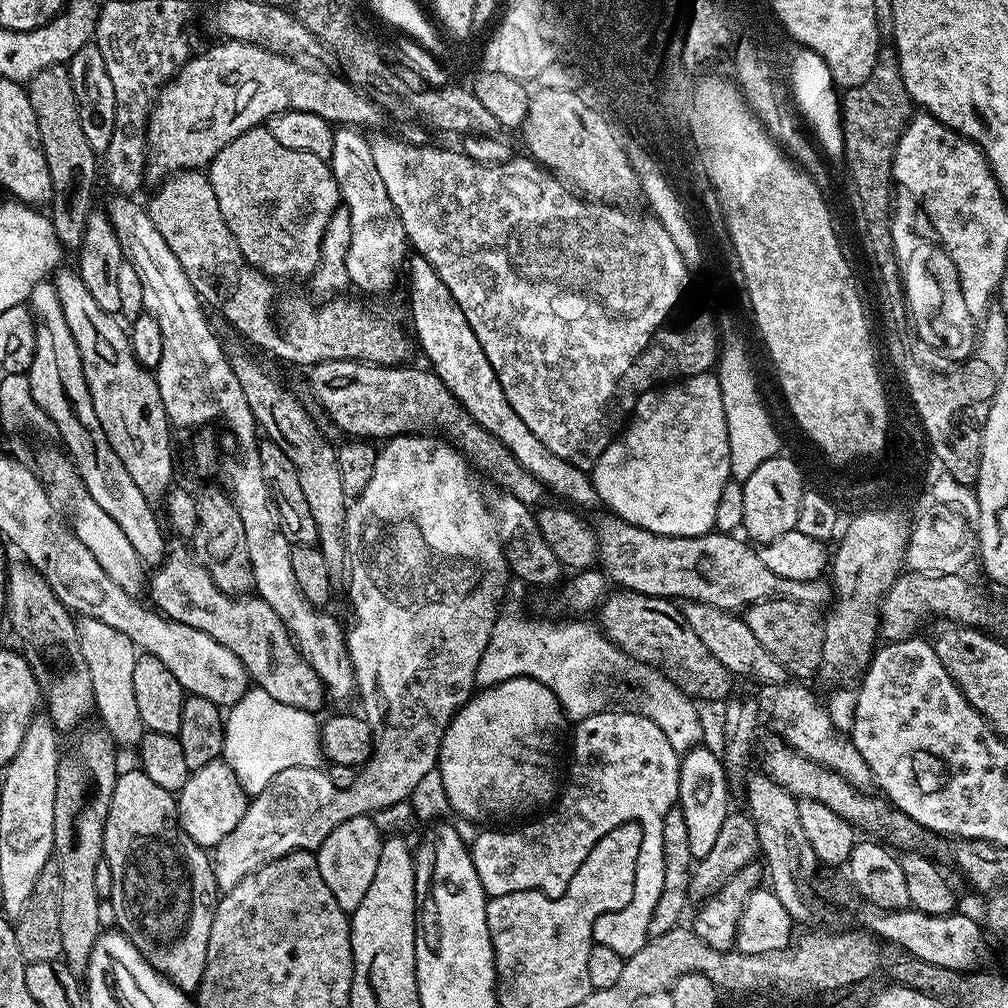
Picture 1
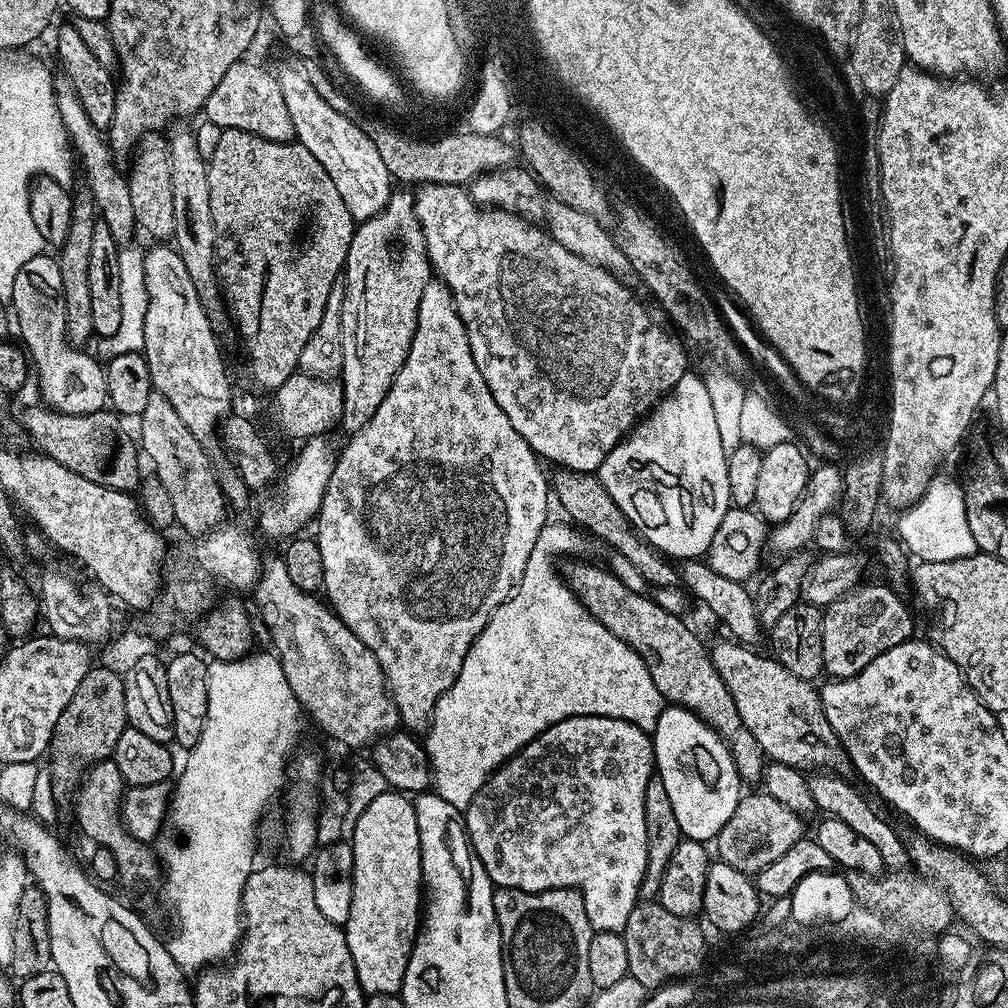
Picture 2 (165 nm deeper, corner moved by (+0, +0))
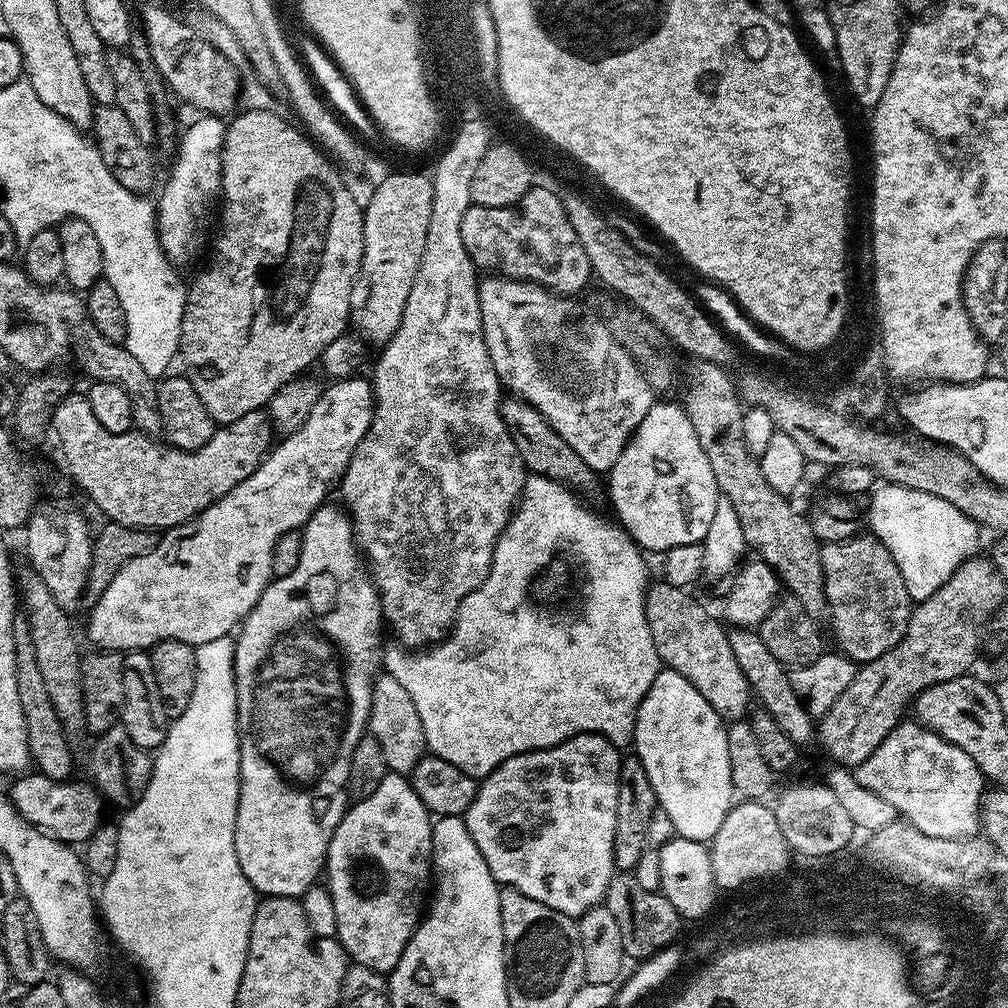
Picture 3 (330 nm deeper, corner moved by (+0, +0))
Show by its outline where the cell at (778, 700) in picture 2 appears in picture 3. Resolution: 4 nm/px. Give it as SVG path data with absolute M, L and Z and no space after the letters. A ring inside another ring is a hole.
M663 582L649 583L644 605L650 638L654 638L654 650L658 650L661 665L673 668L691 682L694 690L714 706L721 720L745 719L750 712L748 703L753 703L754 697L746 682L746 674L742 674L742 666L738 666L738 658L734 658L734 650L730 650L725 625L719 619L716 621L690 593L688 588Z

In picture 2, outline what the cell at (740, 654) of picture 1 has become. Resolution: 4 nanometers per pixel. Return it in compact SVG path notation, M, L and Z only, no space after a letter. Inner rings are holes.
M557 467L555 471L556 473L551 473L550 476L550 488L554 493L554 500L564 507L565 514L569 516L565 517L573 525L581 529L589 528L598 539L609 544L609 549L622 554L622 558L627 558L638 569L638 574L646 578L650 586L681 583L680 573L674 567L673 561L648 544L637 532L635 526L626 518L626 514L622 514L618 502L610 498L606 486L602 486L599 475L590 472L572 472L569 468L562 467Z

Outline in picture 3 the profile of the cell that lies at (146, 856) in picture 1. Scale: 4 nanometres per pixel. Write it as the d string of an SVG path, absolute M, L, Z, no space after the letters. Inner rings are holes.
M17 614L12 623L12 633L16 639L16 677L18 678L18 702L22 702L28 755L38 771L51 780L68 780L72 772L72 748L68 735L64 733L64 723L58 718L46 691L46 682L42 679L42 670L38 667L38 658L34 655L34 642L28 620Z

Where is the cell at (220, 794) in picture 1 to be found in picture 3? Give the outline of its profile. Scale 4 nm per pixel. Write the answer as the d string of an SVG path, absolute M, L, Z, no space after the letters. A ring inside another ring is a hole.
M38 770L33 771L33 776L28 775L13 779L16 781L13 782L12 789L7 789L6 792L12 805L16 807L16 813L26 818L26 822L69 846L83 845L102 827L106 801L91 783L72 784L68 780L51 780Z

